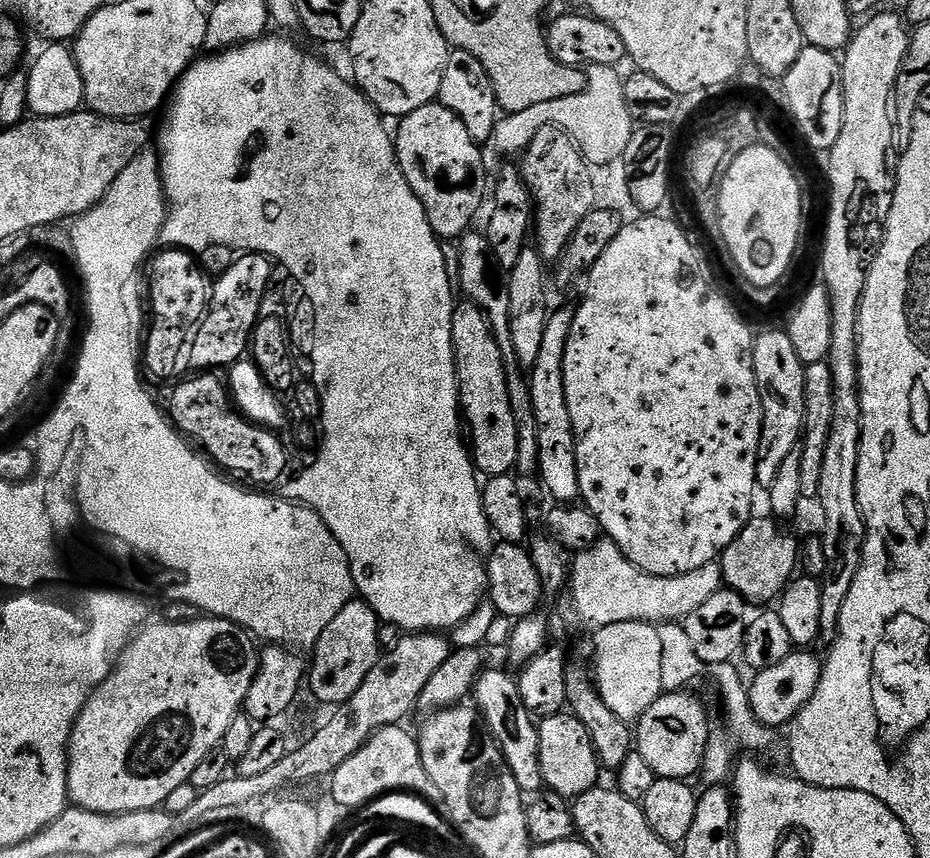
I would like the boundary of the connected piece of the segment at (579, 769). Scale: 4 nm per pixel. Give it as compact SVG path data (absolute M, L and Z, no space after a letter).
M561 714L543 717L538 727L538 758L542 766L544 788L565 798L575 798L597 787L599 780L596 779L602 773L602 765L590 742L590 734L586 734L586 726L582 726L582 722L578 722L574 715Z

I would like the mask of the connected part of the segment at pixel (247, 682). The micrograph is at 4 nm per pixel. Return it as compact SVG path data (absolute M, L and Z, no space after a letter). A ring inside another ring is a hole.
M201 618L177 624L152 622L141 628L121 653L111 674L96 687L95 694L88 699L82 714L78 714L76 724L72 728L72 736L68 740L69 801L75 807L82 808L86 812L110 814L111 816L123 812L151 812L159 809L178 786L188 783L190 774L194 774L194 766L198 766L198 762L202 762L202 758L206 758L206 754L221 747L226 730L230 730L230 722L234 722L234 718L241 715L244 699L248 697L248 691L258 669L260 669L260 657L257 641L244 629L229 620Z

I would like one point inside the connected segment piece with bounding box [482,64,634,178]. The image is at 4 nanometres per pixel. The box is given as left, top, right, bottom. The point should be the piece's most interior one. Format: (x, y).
(596, 119)

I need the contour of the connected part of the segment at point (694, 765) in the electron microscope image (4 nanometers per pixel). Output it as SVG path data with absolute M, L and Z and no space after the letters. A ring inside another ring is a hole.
M688 690L664 692L646 710L634 728L635 751L646 758L650 770L662 780L687 781L703 766L710 719L704 704Z

